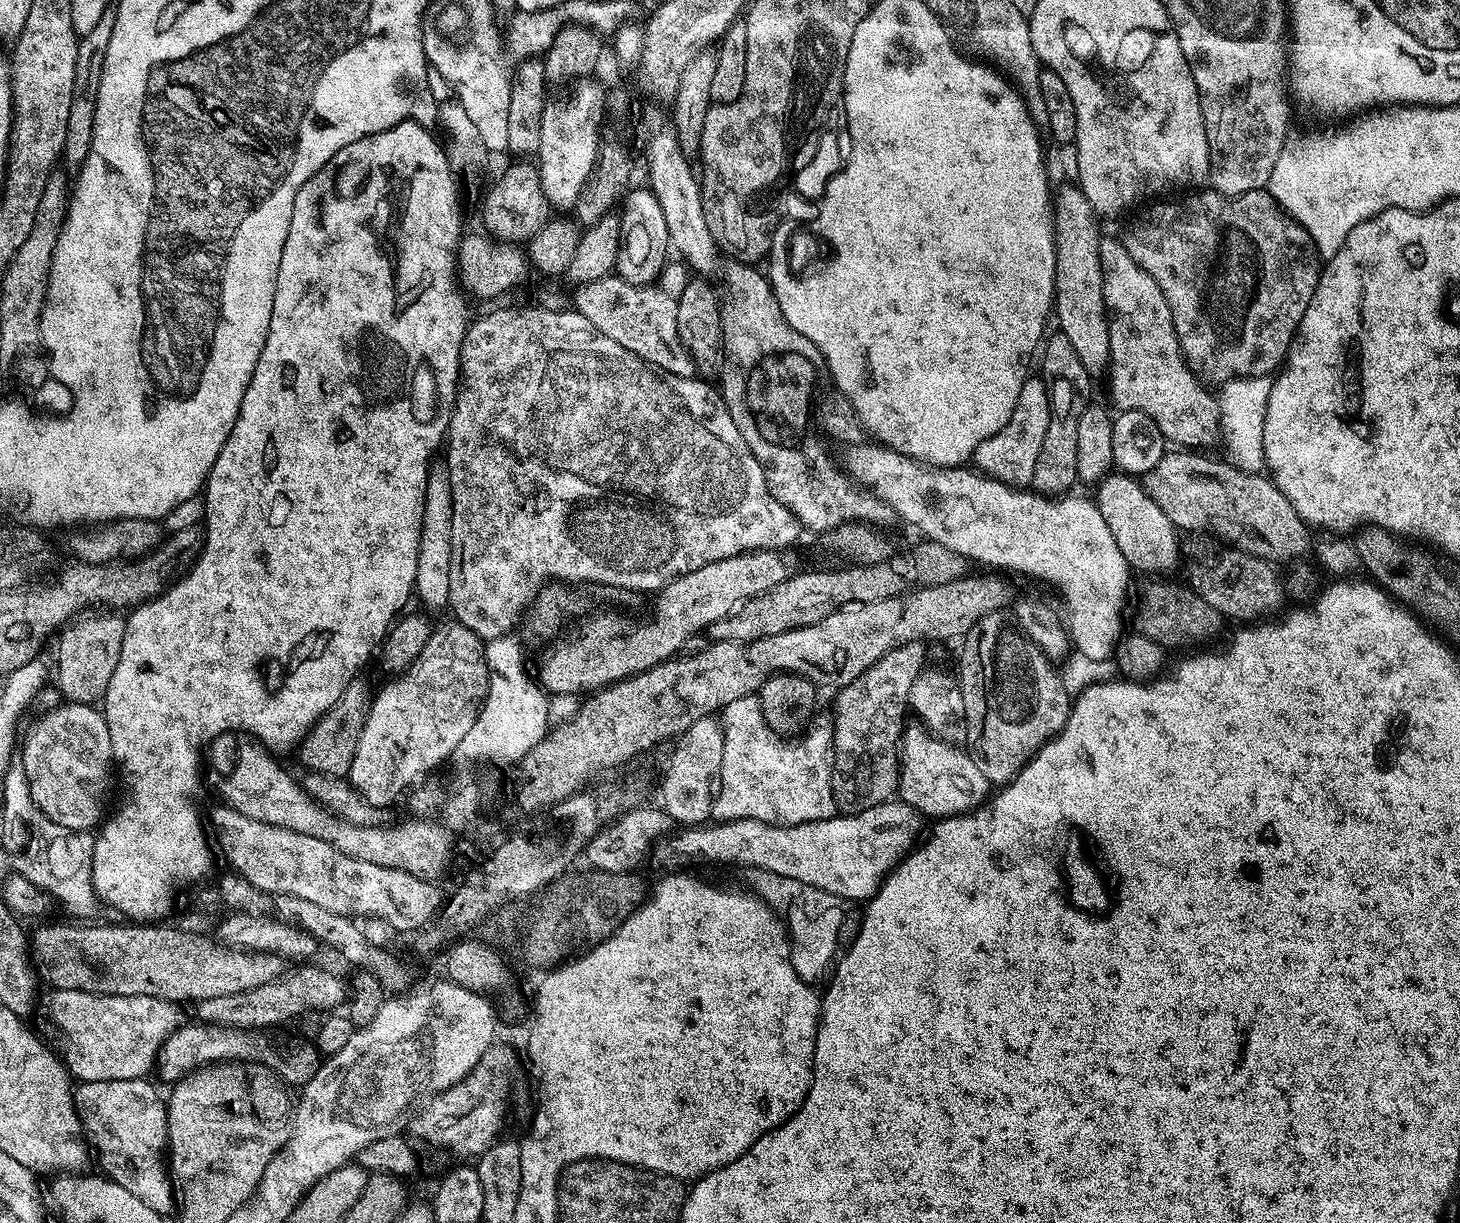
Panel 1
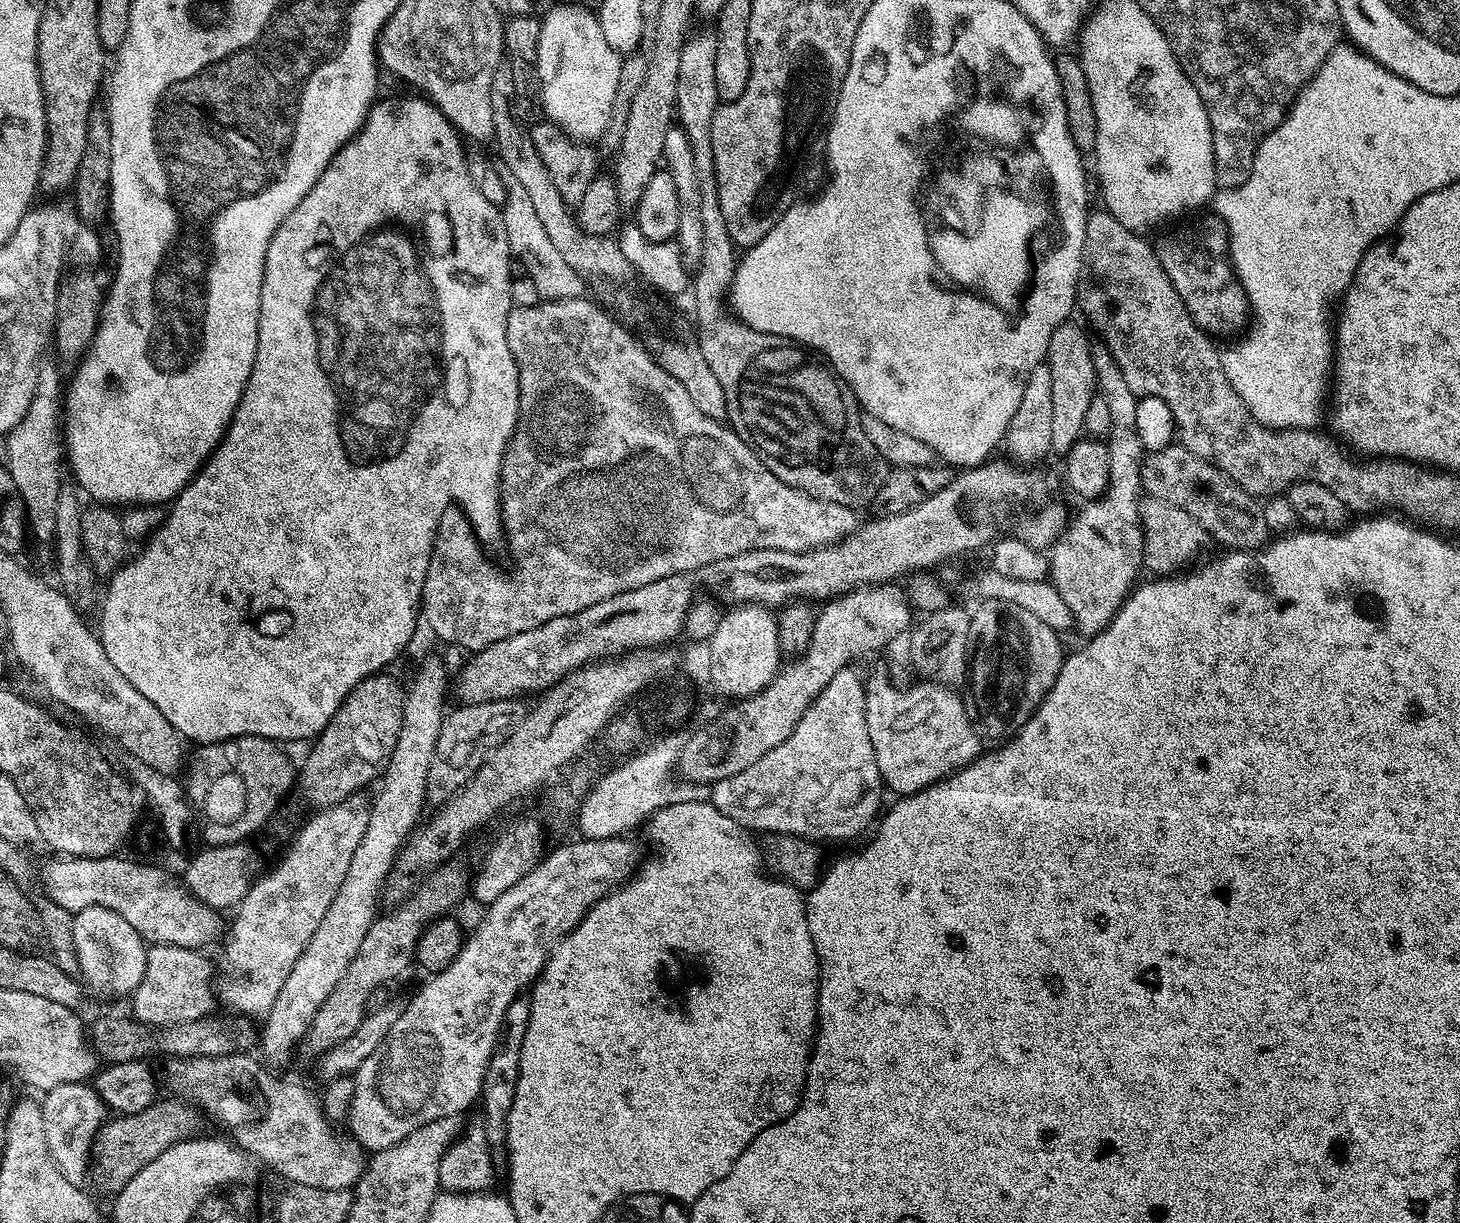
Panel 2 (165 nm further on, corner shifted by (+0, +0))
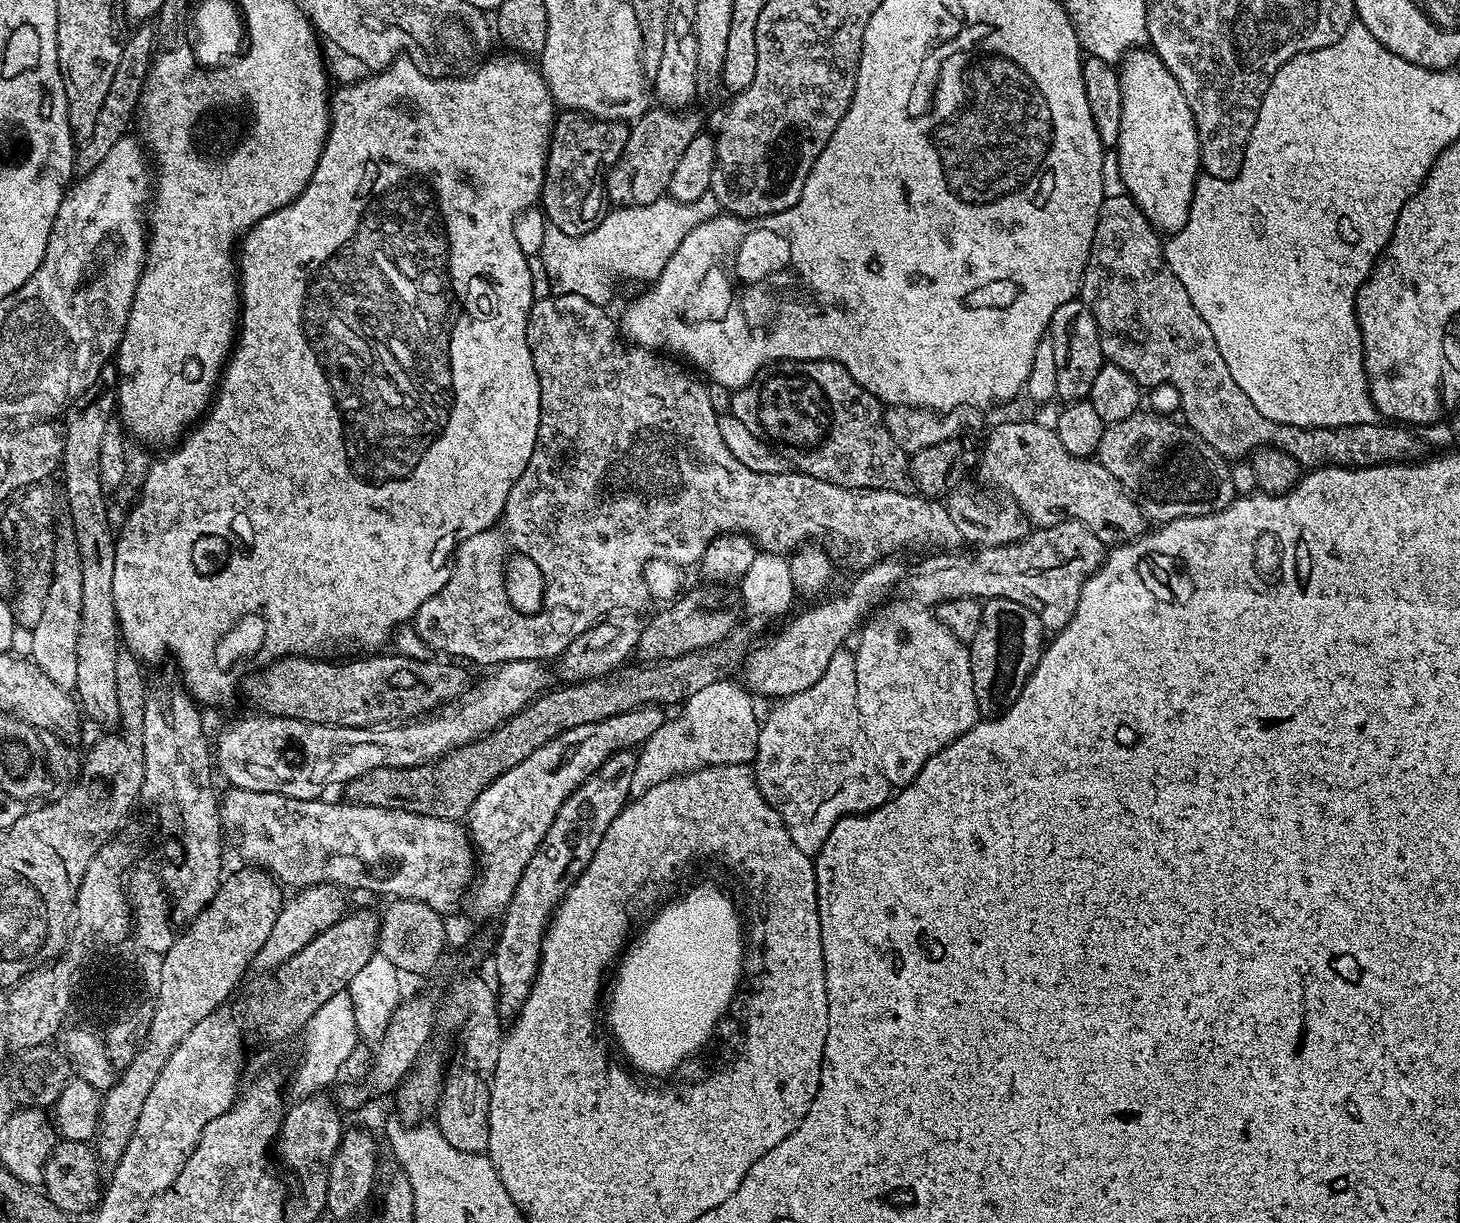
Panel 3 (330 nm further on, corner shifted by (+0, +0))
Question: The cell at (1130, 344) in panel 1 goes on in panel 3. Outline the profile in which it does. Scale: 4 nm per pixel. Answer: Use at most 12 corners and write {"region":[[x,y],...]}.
{"region":[[1104,197],[1078,296],[1105,361],[1174,386],[1229,462],[1415,462],[1411,427],[1276,424],[1234,378],[1161,233]]}

